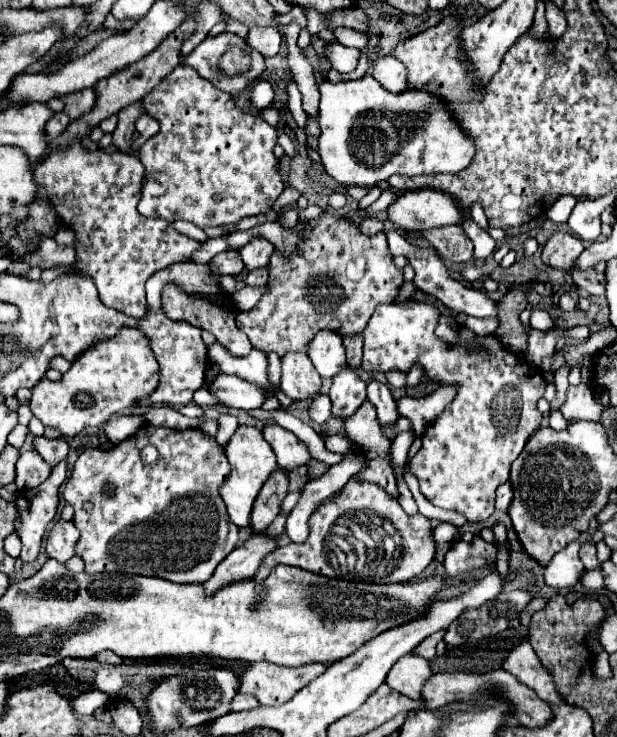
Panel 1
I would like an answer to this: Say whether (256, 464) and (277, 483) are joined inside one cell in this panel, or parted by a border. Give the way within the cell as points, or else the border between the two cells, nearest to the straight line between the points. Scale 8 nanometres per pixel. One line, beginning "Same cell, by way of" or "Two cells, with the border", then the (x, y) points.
Two cells, with the border (249, 528), (249, 514), (252, 512), (253, 502), (260, 494), (260, 489), (268, 480), (268, 477), (277, 468)

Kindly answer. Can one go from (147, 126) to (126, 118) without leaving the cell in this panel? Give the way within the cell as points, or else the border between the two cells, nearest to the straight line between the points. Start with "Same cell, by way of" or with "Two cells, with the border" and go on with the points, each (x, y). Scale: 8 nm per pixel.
Two cells, with the border (137, 131), (135, 122), (139, 120), (139, 118), (142, 115), (145, 114)

